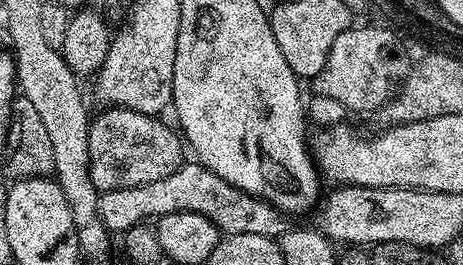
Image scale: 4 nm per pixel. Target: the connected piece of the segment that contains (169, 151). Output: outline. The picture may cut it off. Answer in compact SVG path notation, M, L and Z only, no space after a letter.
M111 106L103 111L105 112L99 116L92 117L89 126L89 173L91 182L96 186L98 193L107 190L127 190L131 186L147 186L147 182L167 178L167 174L175 174L175 170L181 168L186 159L186 149L183 147L182 137L176 131L173 133L163 121L149 116L153 114L148 111L136 108Z

